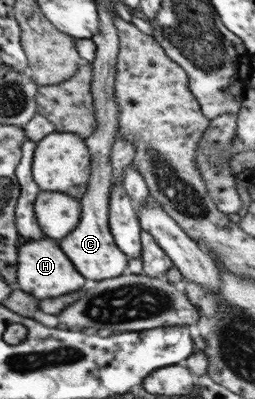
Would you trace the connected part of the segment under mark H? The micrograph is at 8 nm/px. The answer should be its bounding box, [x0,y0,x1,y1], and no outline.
[16,237,85,299]

